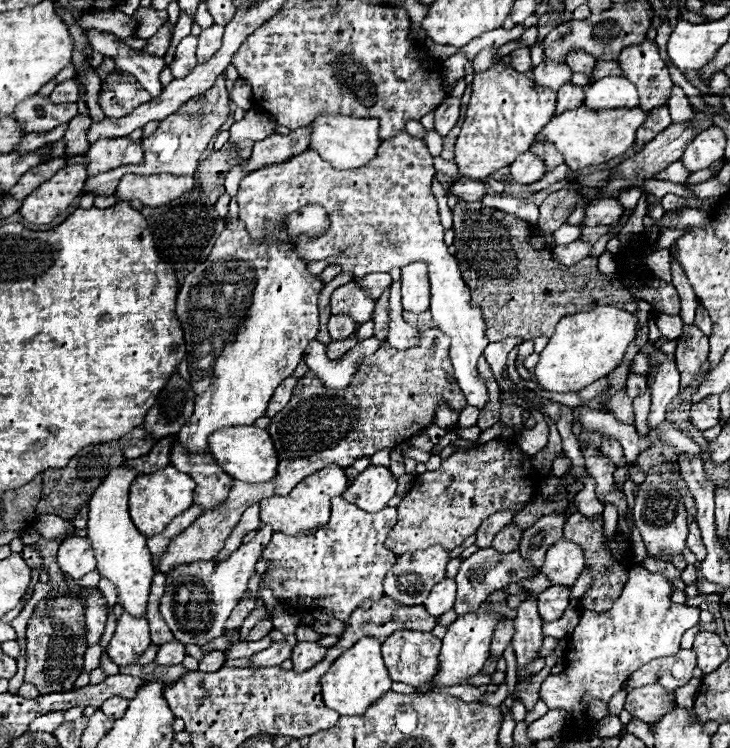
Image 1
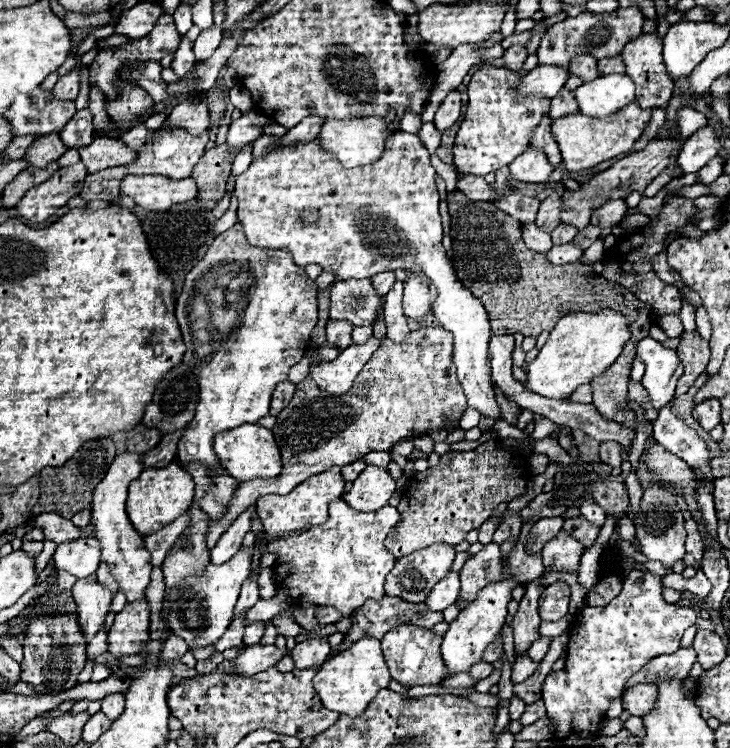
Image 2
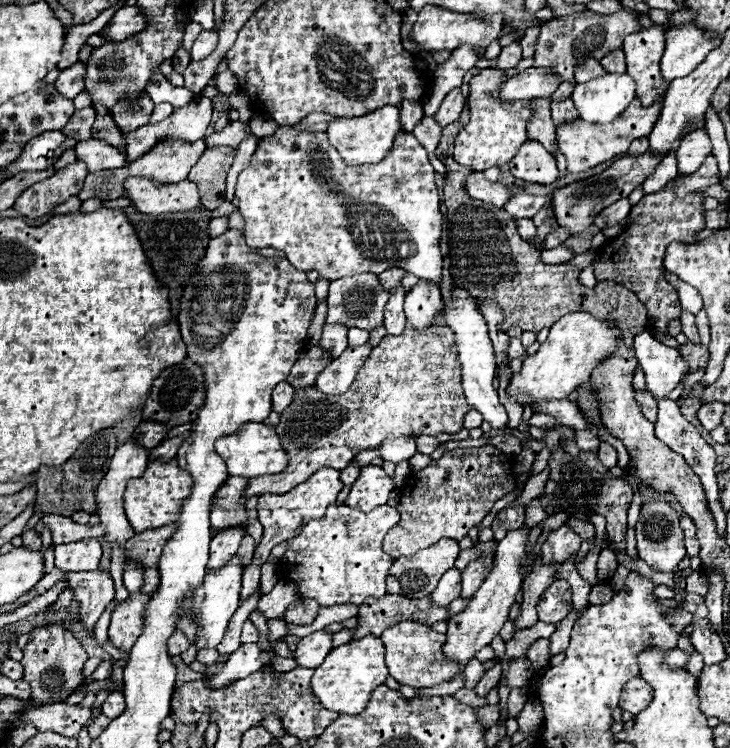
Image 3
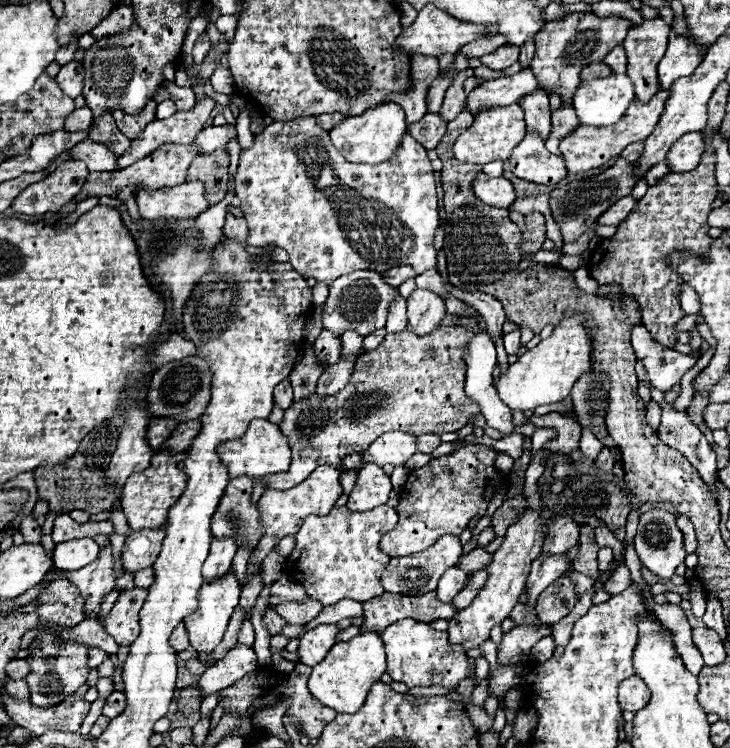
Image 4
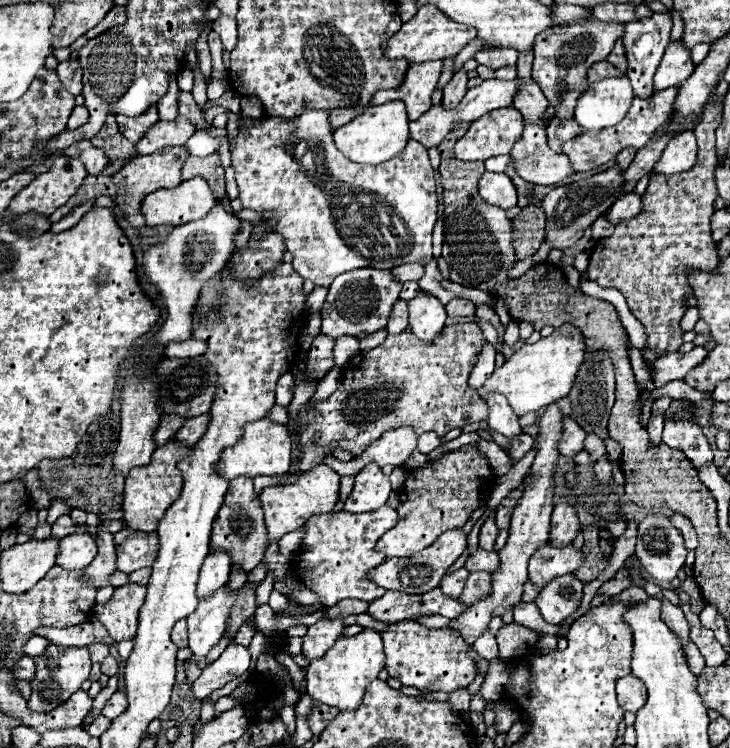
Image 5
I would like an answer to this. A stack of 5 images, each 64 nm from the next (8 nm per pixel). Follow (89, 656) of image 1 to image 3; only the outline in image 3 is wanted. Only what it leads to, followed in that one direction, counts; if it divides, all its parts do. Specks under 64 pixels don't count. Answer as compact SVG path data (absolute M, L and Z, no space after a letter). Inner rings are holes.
M112 600L108 605L108 608L104 610L104 614L102 614L102 618L98 620L98 624L96 624L96 628L94 628L94 640L96 640L96 644L98 646L104 646L106 644L106 640L108 640L108 622L110 622L110 616L112 616L112 608L115 607L115 601Z

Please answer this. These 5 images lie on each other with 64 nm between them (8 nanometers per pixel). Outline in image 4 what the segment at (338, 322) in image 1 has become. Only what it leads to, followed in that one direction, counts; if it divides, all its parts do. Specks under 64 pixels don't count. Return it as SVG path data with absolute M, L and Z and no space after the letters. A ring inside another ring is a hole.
M322 330L322 334L318 336L318 340L314 342L314 350L318 360L324 366L330 366L334 362L340 360L340 352L342 352L342 340L340 334L334 334L330 330Z

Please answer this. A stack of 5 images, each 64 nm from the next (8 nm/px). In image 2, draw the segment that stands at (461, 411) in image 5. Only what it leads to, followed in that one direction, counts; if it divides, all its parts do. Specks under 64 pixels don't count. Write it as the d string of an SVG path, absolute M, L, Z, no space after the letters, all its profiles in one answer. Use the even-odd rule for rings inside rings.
M428 326L420 328L410 334L410 340L406 344L394 344L392 340L384 338L380 348L372 354L372 358L366 362L358 378L354 380L352 388L346 394L340 396L328 396L326 390L320 390L312 376L304 378L300 384L296 384L296 392L292 402L276 416L276 424L272 428L272 434L276 438L276 444L282 454L282 472L278 478L270 480L254 480L254 482L240 482L226 514L212 520L208 518L208 532L206 532L206 546L208 552L216 546L220 536L226 532L226 528L232 526L232 522L248 508L252 506L260 496L266 494L288 494L292 492L300 482L306 478L320 474L332 466L348 466L362 456L370 452L382 452L390 450L396 442L406 440L410 436L424 436L432 430L456 430L460 416L466 410L466 396L462 394L462 386L456 376L456 366L452 362L452 334L448 330L442 330L440 326Z

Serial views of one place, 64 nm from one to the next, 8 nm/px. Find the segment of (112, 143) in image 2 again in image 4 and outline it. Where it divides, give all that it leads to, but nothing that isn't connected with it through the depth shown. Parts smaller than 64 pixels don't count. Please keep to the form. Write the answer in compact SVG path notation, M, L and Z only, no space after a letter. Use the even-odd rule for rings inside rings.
M82 140L72 150L74 160L84 160L90 172L110 172L118 168L118 156L110 154L110 150L98 142Z

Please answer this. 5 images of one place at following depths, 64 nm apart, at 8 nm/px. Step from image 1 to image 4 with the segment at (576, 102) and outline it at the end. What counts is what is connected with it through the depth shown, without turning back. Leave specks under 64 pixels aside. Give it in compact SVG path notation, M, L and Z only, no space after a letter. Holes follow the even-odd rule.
M562 104L558 110L552 112L552 134L550 134L550 138L546 140L546 148L548 148L552 154L560 156L558 142L560 142L566 134L570 134L578 124L580 124L580 122L578 122L578 116L576 116L574 108Z

